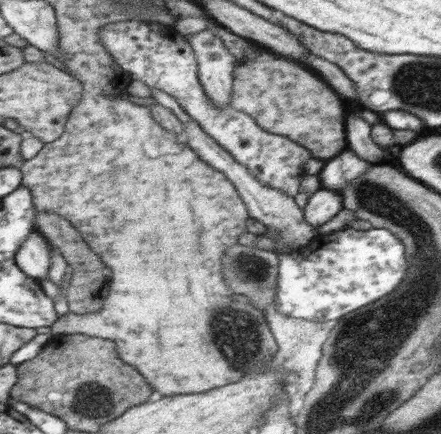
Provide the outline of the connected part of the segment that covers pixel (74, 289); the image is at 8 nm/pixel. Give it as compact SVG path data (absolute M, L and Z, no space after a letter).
M38 211L36 223L36 229L39 234L49 246L56 248L56 251L65 259L69 270L72 271L71 288L67 290L71 311L77 315L96 314L98 311L101 311L110 289L111 273L100 255L98 255L98 252L90 249L82 233L74 229L74 226L63 217L60 217L60 215Z

